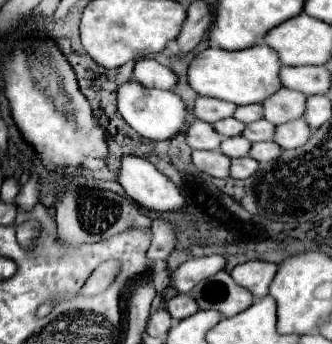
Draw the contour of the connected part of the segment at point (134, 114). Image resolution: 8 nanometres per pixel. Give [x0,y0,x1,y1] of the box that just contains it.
[118,81,188,141]

